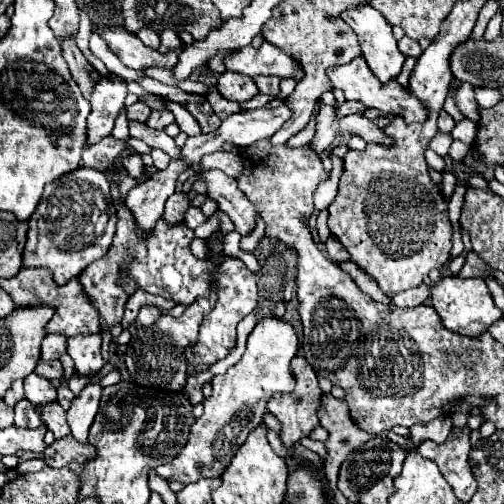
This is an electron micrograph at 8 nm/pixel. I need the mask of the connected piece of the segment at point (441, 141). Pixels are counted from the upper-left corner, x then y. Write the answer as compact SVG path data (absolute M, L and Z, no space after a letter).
M436 133L436 137L430 141L430 149L434 153L438 153L440 157L446 157L448 155L448 149L450 149L450 143L452 143L452 137L450 135Z

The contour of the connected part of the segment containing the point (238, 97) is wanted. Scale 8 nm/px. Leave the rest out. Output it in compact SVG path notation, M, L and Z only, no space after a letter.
M224 71L216 87L224 99L238 101L238 103L244 103L254 95L258 95L256 83L250 77L242 77L240 73L234 73L234 71Z

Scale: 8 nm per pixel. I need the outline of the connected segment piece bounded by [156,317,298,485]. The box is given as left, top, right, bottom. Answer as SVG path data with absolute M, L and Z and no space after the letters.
M266 317L262 319L248 337L246 353L230 367L224 375L212 379L212 395L204 399L204 415L190 427L190 437L184 449L170 463L158 467L158 475L166 481L180 481L184 485L196 483L198 479L220 477L230 465L232 457L246 441L248 433L262 423L266 403L274 393L292 393L294 377L290 361L298 353L298 337L290 323Z

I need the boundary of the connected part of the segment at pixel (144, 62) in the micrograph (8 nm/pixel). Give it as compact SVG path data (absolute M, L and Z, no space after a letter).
M104 27L104 29L98 29L98 33L108 43L110 51L116 53L120 57L120 61L132 69L144 69L144 67L172 69L178 61L178 53L182 53L182 49L184 49L184 45L180 45L178 49L162 55L158 51L144 47L136 35L128 33L126 29L120 29L120 27L118 29Z

